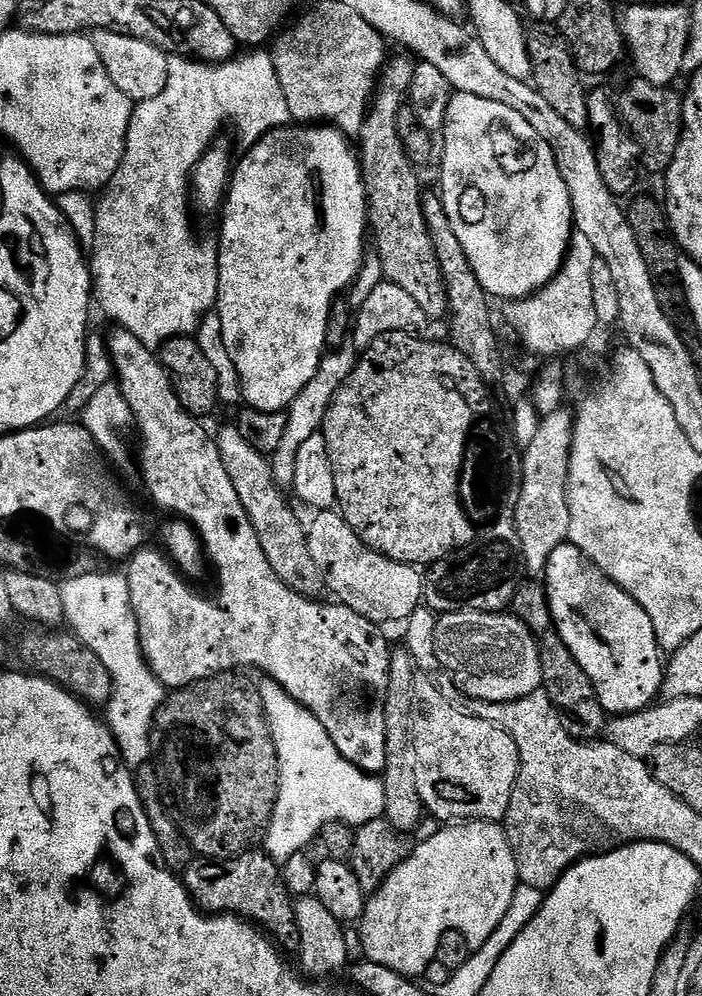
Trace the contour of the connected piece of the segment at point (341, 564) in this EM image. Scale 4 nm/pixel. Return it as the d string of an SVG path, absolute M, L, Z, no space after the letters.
M324 510L317 516L320 517L307 529L310 553L332 588L334 586L338 591L353 596L361 609L369 608L364 610L384 620L404 620L422 604L426 576L417 565L403 564L372 551L339 511Z

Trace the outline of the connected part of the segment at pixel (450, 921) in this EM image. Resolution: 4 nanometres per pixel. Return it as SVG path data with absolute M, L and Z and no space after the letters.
M465 820L452 822L433 834L429 840L415 845L413 852L385 878L378 889L388 904L400 904L407 896L416 896L416 908L372 908L365 907L358 921L360 936L364 939L364 952L373 964L381 964L409 978L420 975L434 964L442 934L456 928L474 946L482 945L510 909L511 899L520 884L520 870L516 864L516 850L510 846L508 832L499 823L491 820Z

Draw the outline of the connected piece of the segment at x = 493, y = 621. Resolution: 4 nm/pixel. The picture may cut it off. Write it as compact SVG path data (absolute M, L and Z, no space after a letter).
M507 611L446 612L439 619L436 648L440 651L440 660L474 699L508 706L513 700L541 691L544 684L542 644L525 620Z

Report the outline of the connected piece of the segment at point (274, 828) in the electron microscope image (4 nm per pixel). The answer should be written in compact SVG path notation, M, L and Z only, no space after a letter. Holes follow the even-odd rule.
M265 677L258 687L271 723L280 764L279 797L264 836L264 850L282 866L296 854L309 849L309 844L315 843L324 826L334 820L359 828L383 817L386 790L381 777L363 771L341 755L321 720L306 705L294 699L278 681ZM326 754L332 754L330 778L324 778L324 782L318 784L314 772L320 764L320 756Z

